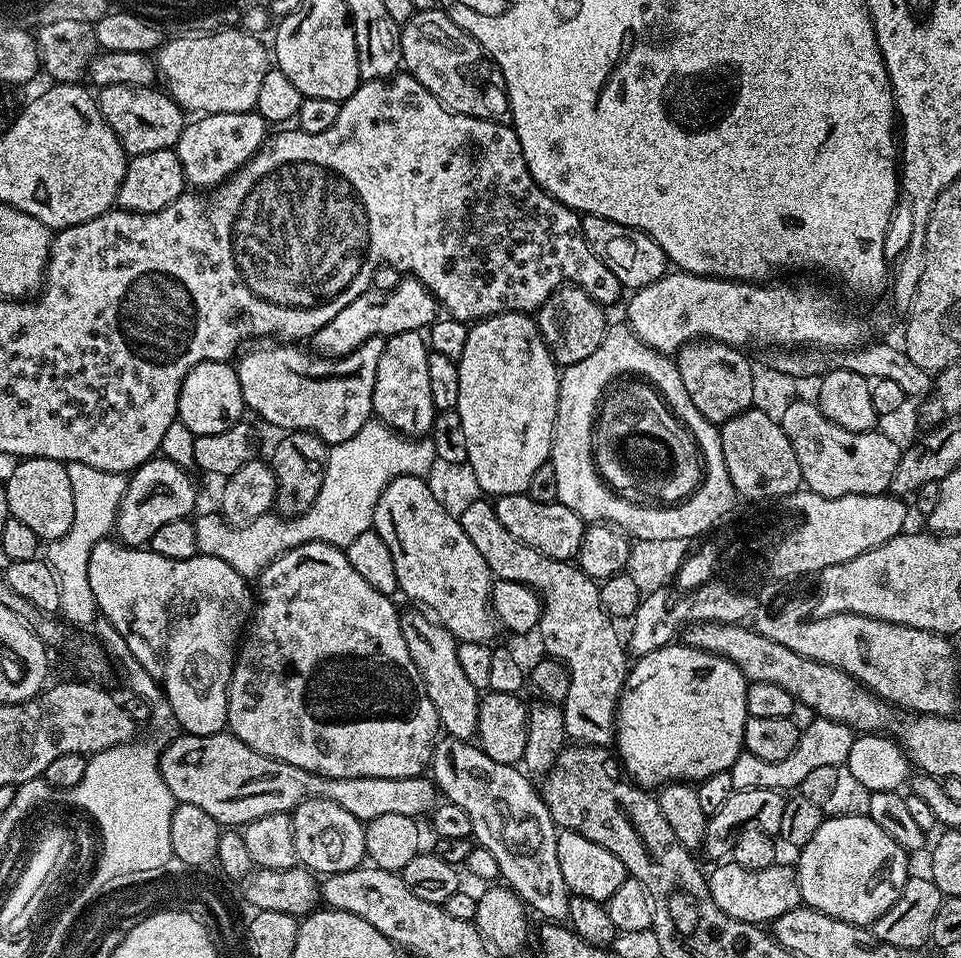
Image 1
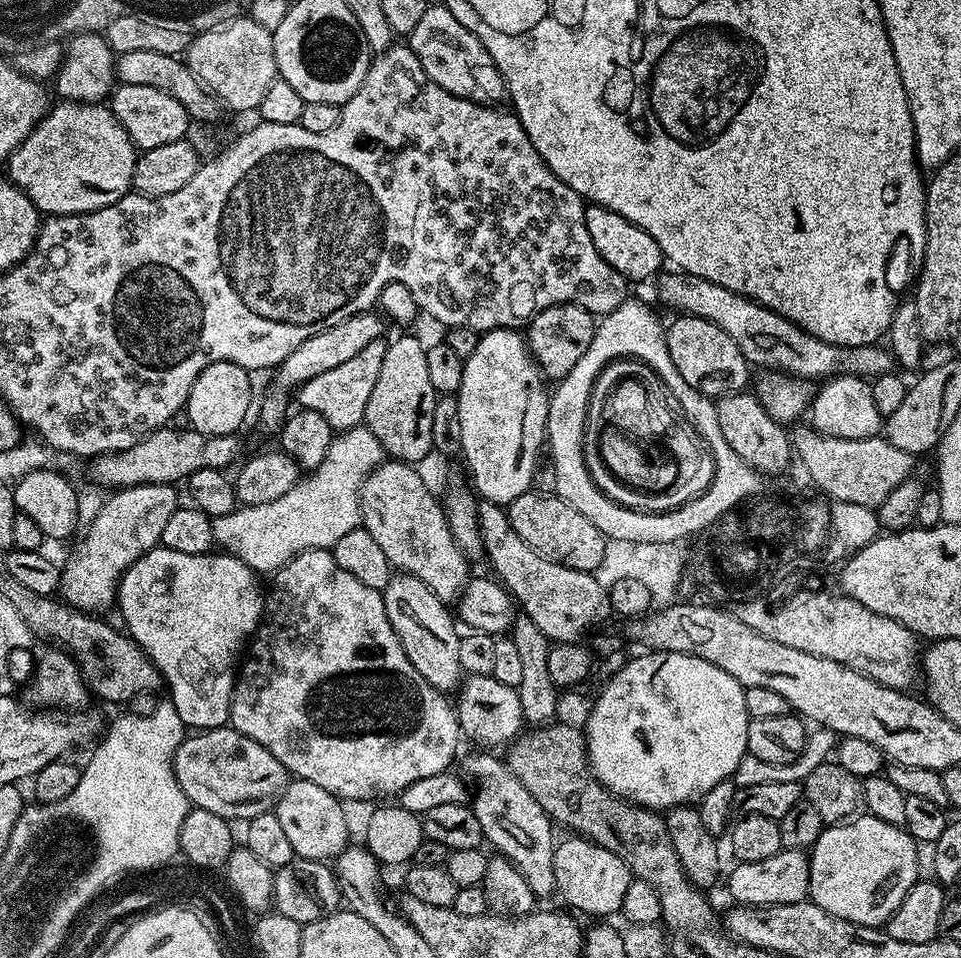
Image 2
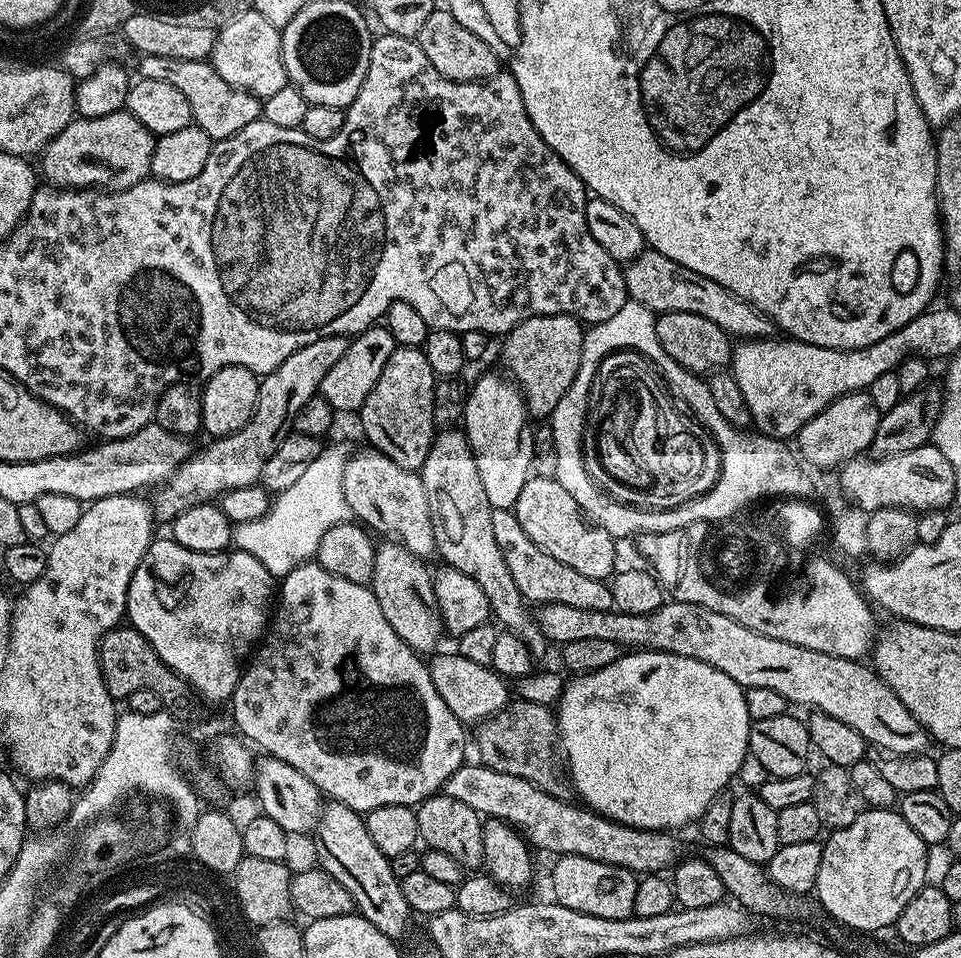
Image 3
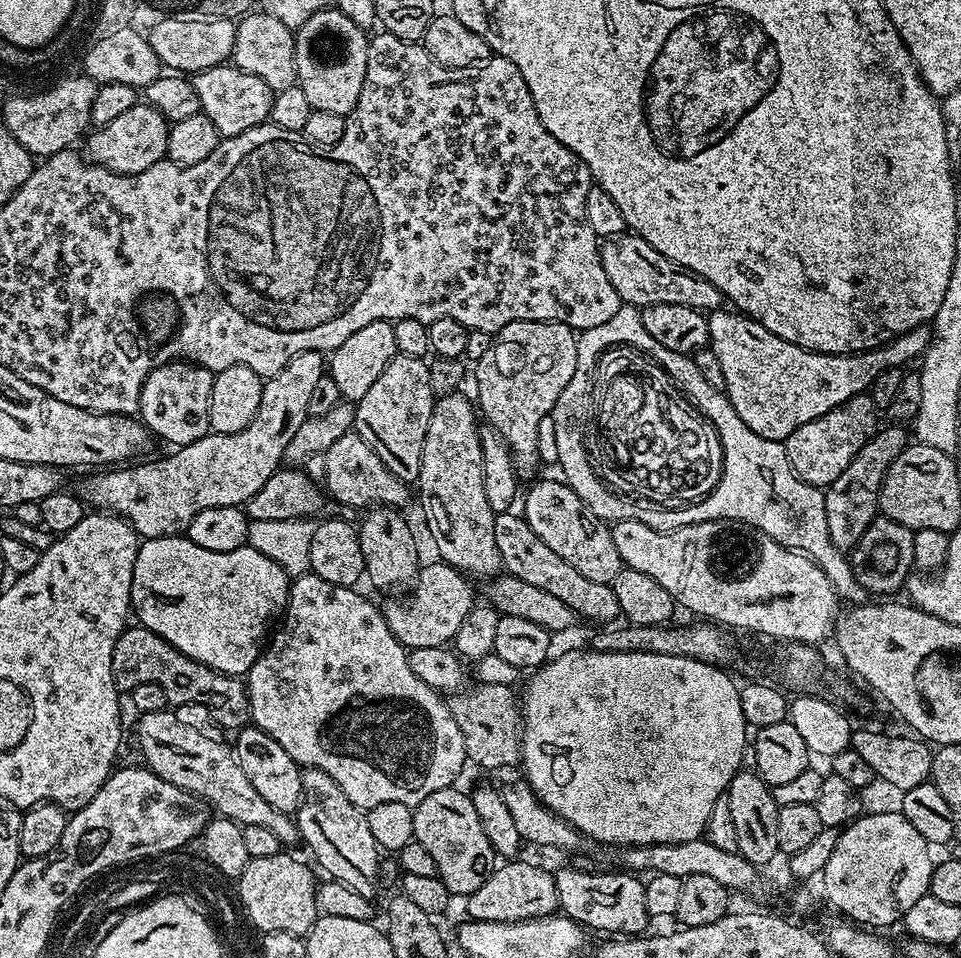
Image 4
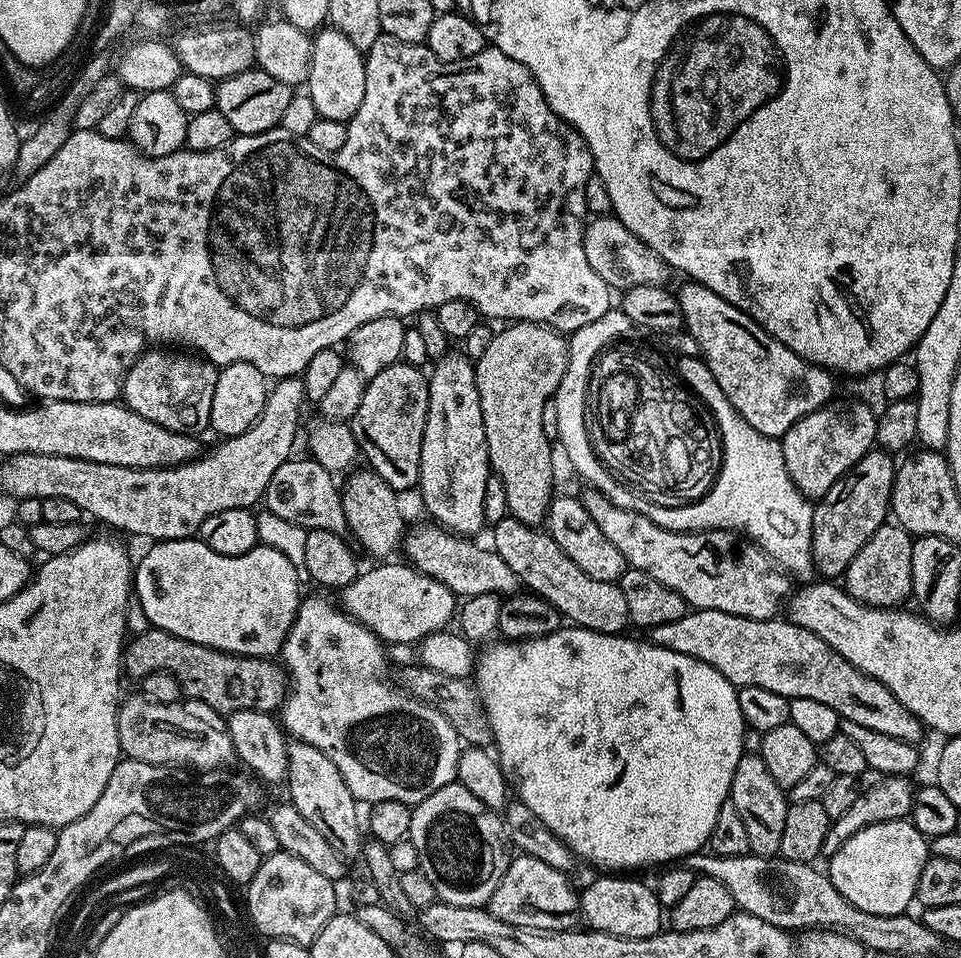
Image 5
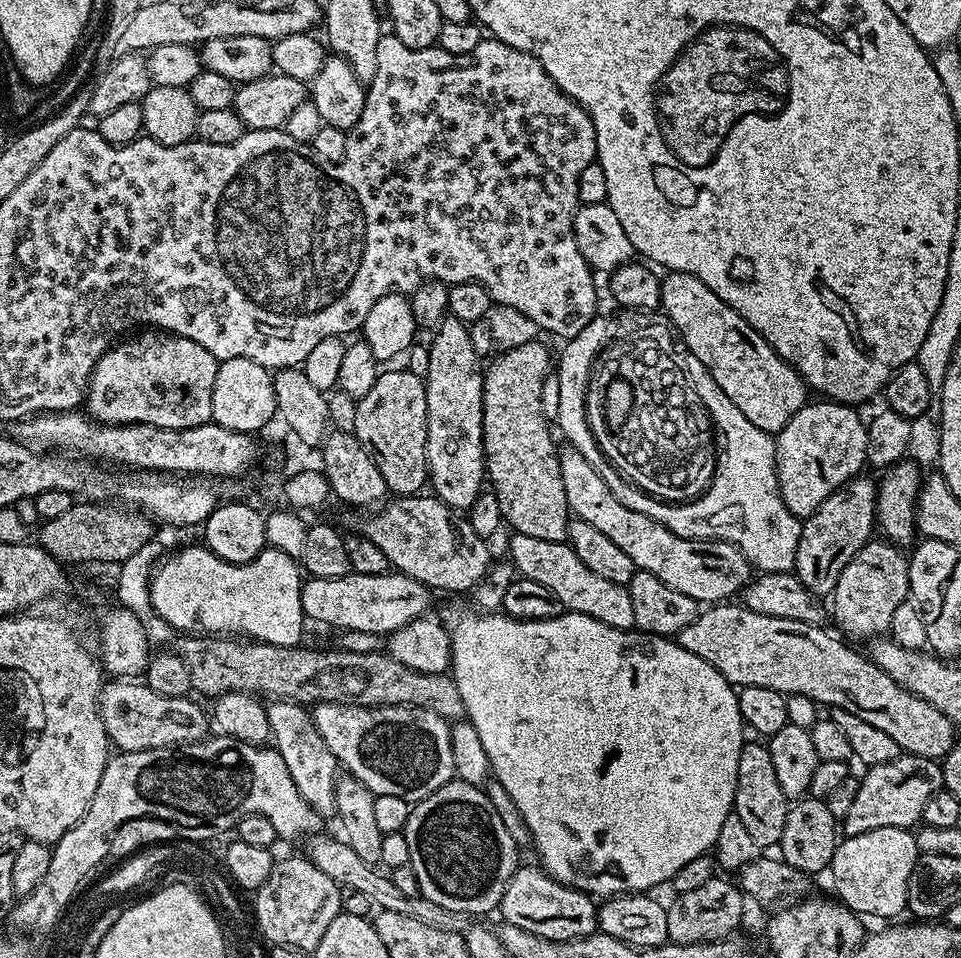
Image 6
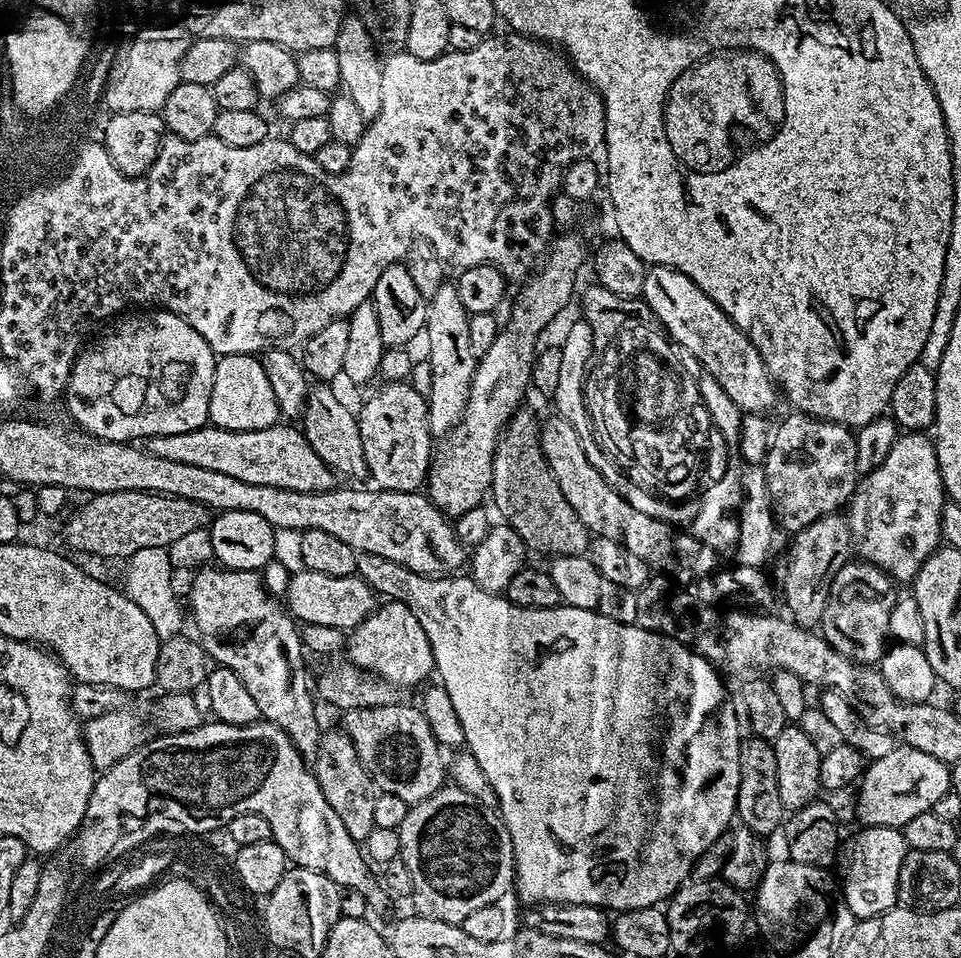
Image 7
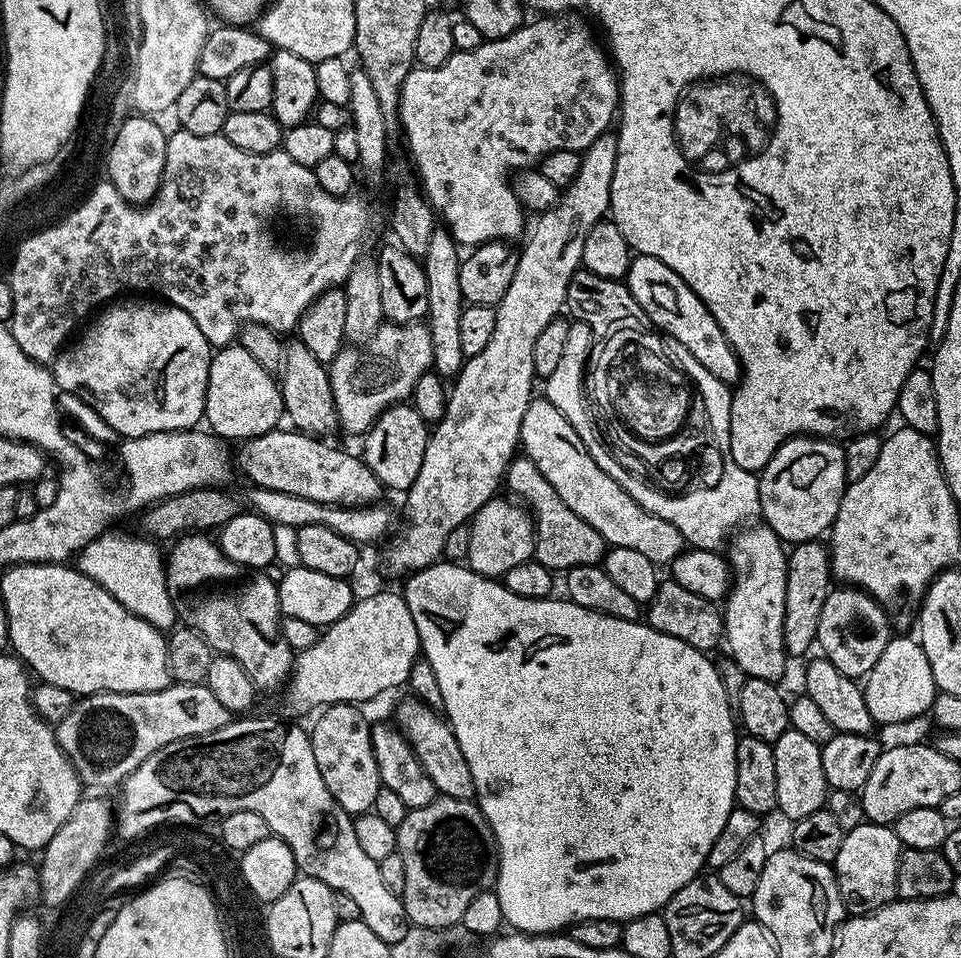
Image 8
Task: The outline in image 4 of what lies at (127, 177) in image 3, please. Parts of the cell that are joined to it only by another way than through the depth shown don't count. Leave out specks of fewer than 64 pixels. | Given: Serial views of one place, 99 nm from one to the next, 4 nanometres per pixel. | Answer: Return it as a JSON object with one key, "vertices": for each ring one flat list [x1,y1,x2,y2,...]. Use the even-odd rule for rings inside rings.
{"vertices":[[137,102,119,118,114,118,114,122,108,122,106,126,87,133,87,159,123,176,137,176,142,170,150,170,154,162,167,157,169,127,170,121,158,114,154,106,146,102]]}

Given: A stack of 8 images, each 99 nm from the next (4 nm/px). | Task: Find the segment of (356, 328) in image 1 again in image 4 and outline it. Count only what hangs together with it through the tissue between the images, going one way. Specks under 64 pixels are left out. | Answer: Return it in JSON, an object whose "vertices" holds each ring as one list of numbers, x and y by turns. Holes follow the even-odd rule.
{"vertices":[[303,352,294,358,290,358,290,362,286,362,286,366,278,374,267,377,264,380,264,389,262,390,262,402,258,406,258,414,250,422,250,426,243,428,241,432,234,434,222,434,221,432,212,432,207,436,203,436,200,440,195,440,189,444,177,447,169,454,165,460,152,460,149,464,140,464,137,468,128,468,132,466,116,466,111,470,100,470,97,476,88,476,81,482,78,487,78,495,85,505,91,506,96,510,103,510,113,516,123,516,125,520,131,524,132,529,136,531,137,536,153,540,154,538,162,538,163,536,178,536,187,533,190,522,198,514,202,514,202,510,210,510,214,506,234,506,235,508,247,505,250,498,254,498,254,494,258,494,258,490,262,490,262,486,266,486,266,478,270,478,276,472,280,471,284,458,284,451,290,442,290,438,294,438,294,433,298,431,298,426,302,426,302,422,308,419,308,403,310,402,310,393,314,391,314,386,318,382,320,376,325,375,326,360,319,352]]}

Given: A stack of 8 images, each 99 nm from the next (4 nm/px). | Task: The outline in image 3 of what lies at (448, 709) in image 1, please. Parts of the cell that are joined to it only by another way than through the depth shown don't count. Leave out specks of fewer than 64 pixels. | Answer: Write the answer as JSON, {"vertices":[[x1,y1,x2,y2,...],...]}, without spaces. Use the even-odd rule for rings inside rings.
{"vertices":[[395,542,381,543,376,549,374,578,370,587,374,598,378,598,378,606,382,606,386,622,394,626,394,634,398,634,398,638,402,638,402,642,418,654,432,654,440,648,440,639,446,636,446,629,434,594,433,573,428,572,424,564,427,563,421,557,410,554,406,546]]}

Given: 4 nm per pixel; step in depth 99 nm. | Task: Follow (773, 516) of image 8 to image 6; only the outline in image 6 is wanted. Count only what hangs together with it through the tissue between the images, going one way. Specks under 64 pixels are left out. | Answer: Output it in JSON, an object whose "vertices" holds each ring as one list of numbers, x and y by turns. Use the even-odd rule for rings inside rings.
{"vertices":[[820,398,815,402,809,402,786,422,781,432,775,433,776,441,776,477,782,494,782,502,786,502,786,508,790,514,807,518,834,494,842,485,859,476,866,468,866,430,868,429,865,417,860,417,855,407,851,404,837,404,835,400]]}

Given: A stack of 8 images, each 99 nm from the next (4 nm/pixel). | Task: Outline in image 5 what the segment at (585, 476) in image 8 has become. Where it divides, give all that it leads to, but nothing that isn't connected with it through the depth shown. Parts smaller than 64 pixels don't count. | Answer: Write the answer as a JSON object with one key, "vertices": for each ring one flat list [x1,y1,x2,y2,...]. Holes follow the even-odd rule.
{"vertices":[[585,487,582,492,584,509,590,518,606,534,606,539,626,558,629,568,637,568,648,572,650,578,658,578,662,586,670,586,693,609,722,610,726,614,734,614,742,618,770,620,781,611,782,605,789,599,794,584,783,568,778,568,772,557,766,555,756,544,732,530,713,528,710,532,671,532,662,526,654,526,650,518,638,514,634,510,622,510,614,506,598,490]]}

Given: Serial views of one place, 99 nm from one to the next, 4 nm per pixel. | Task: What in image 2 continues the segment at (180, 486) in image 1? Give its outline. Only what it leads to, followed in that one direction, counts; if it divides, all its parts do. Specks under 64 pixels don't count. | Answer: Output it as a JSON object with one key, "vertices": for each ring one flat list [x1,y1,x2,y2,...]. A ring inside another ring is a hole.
{"vertices":[[139,484,113,491,105,499,102,510,98,510,98,518,87,525,85,532,88,533,79,537,80,545,73,550,68,565,63,565,59,586,63,599,89,614,103,613,100,611,111,604,113,607,124,572,160,544,162,526,166,526,170,514,178,507,176,490,170,484]]}

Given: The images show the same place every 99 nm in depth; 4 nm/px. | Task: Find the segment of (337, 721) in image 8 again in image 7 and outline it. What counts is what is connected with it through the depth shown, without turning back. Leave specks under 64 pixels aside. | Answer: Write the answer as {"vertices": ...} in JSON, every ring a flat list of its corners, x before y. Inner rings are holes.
{"vertices":[[321,731,318,750,314,757,314,771,322,794,326,794,326,802,330,802,342,826,346,826,350,838,358,842,364,841,377,828,374,822,374,798,378,789,370,778,366,766,362,766,358,750,354,750,354,742,348,737,347,732]]}

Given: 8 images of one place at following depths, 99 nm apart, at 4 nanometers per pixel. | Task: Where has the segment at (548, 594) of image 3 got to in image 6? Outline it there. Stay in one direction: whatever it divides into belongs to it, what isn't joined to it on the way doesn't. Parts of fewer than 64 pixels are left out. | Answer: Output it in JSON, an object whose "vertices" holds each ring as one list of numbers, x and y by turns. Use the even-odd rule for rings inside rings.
{"vertices":[[512,532,509,537,507,559,512,567,523,579,546,586,546,590,550,590,550,594,562,602,564,609,606,622,606,626,629,630,636,628,627,584,610,582,594,574,594,570,590,570,590,566,586,566,586,562,574,554,572,545,567,542,546,542,542,538,530,538,517,532]]}

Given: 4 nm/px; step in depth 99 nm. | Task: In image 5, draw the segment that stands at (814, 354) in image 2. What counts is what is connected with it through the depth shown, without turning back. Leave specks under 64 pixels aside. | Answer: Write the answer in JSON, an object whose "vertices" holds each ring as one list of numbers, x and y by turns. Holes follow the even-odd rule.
{"vertices":[[615,215,592,216,584,225,584,245,586,246,586,259,590,261,590,266,594,266,594,274,608,283,608,287,613,290,627,290,634,286,659,286,667,285,670,269,668,263,642,238,630,234,626,226,617,220]]}

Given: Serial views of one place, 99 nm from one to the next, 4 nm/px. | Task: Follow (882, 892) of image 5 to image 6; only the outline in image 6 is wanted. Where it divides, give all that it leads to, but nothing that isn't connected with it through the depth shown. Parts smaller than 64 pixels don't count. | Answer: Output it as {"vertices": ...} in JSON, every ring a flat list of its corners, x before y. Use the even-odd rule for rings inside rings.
{"vertices":[[879,828,866,834,844,836,836,845,836,853,830,865,832,884,836,887,835,895,839,903,864,918,896,916,900,911,903,913,908,906,910,870,914,870,917,855,915,835,907,828]]}

